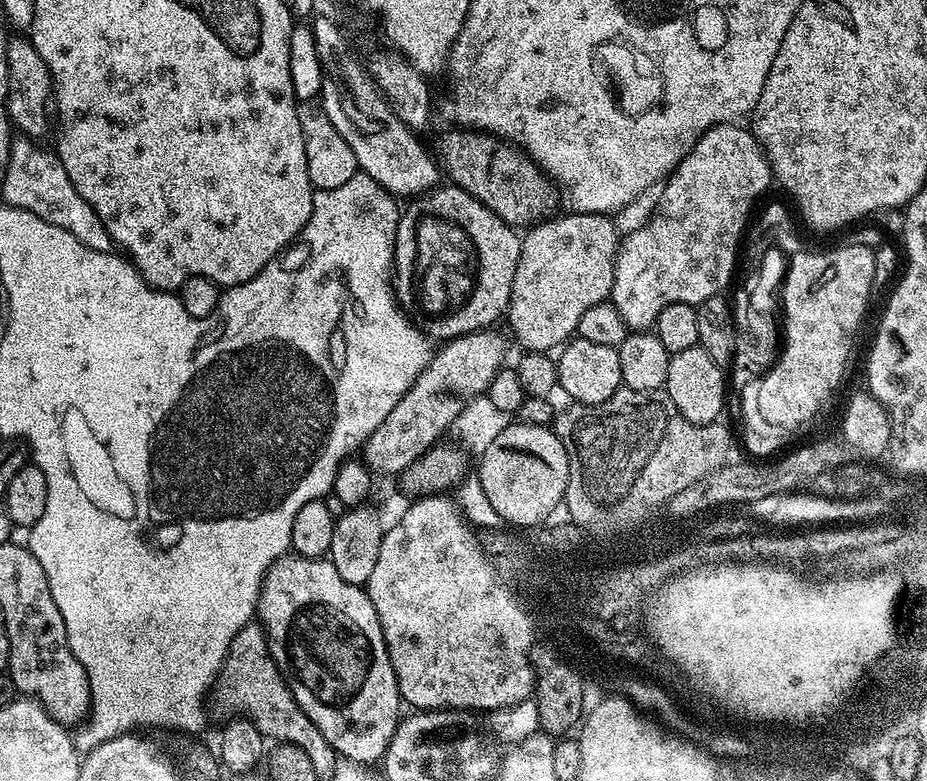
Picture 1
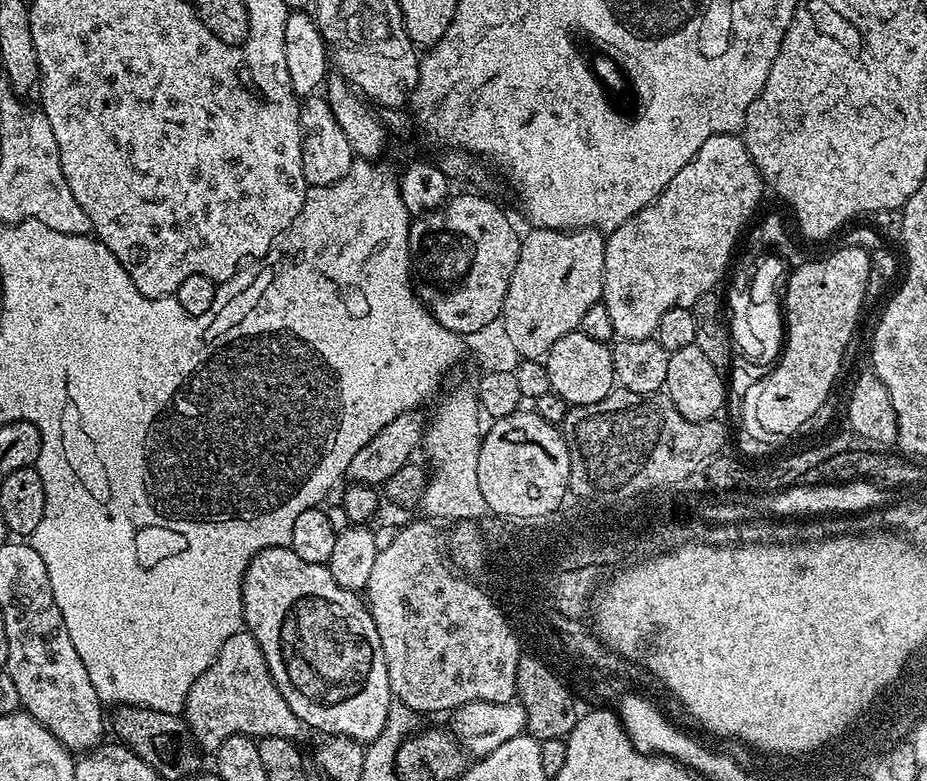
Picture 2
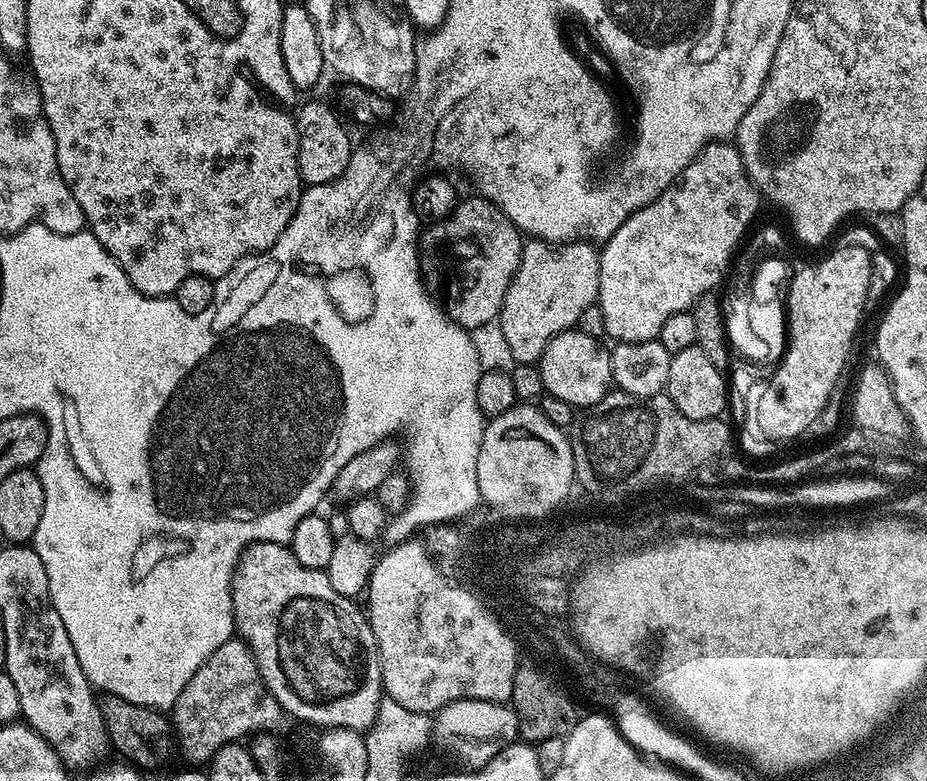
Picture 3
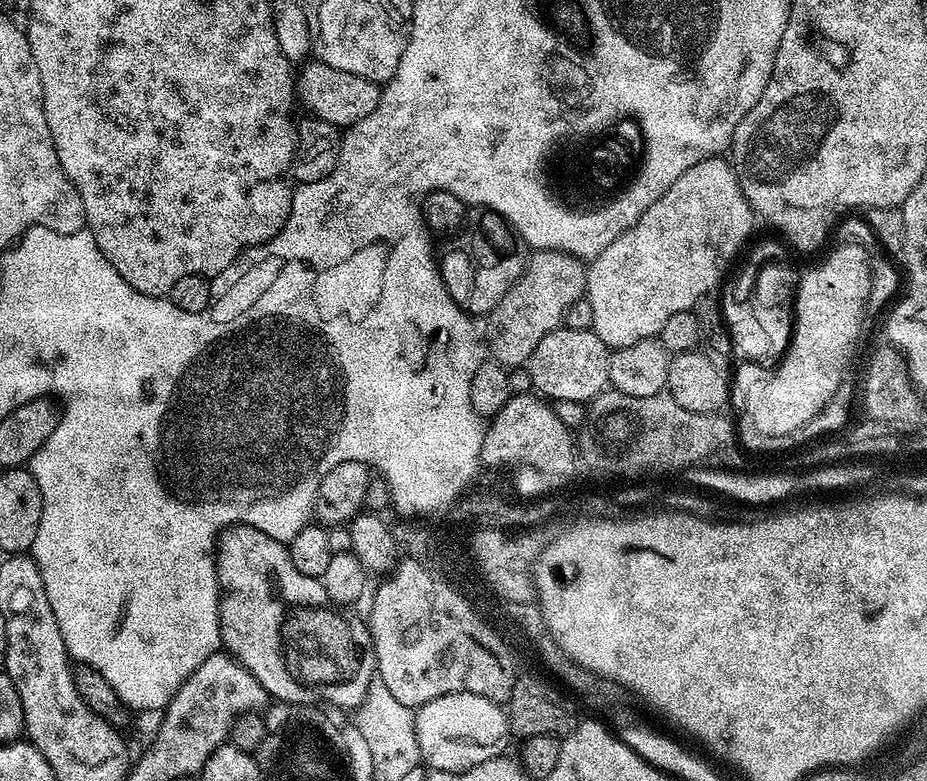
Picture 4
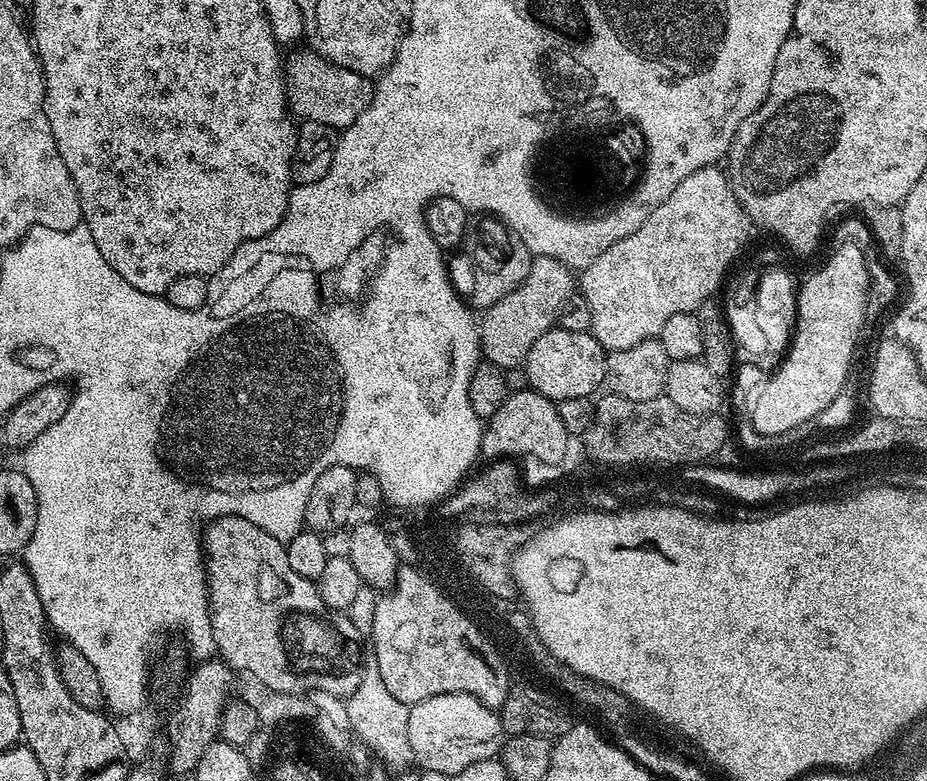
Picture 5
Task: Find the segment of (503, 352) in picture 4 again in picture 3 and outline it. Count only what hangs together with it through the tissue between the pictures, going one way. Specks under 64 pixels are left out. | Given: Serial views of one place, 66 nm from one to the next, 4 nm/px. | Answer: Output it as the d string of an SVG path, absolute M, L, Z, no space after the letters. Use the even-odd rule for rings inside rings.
M528 238L523 241L520 250L520 265L506 290L506 298L500 307L498 325L500 336L508 347L516 364L536 364L540 355L546 350L550 338L559 332L575 329L580 323L582 310L597 303L598 274L600 273L600 253L591 243L573 242L570 244L553 244L547 240Z

